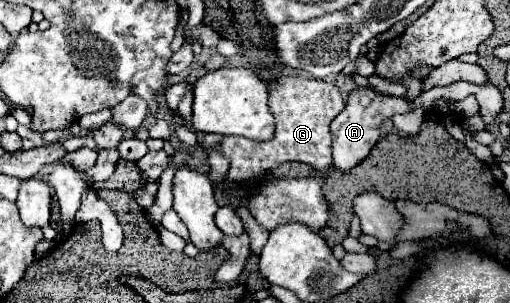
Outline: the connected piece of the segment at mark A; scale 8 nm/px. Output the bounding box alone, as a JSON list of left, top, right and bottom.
[330,87,412,171]

